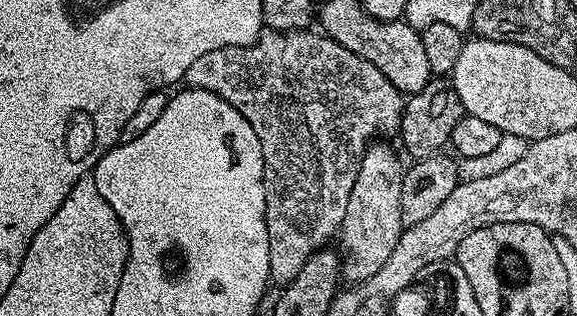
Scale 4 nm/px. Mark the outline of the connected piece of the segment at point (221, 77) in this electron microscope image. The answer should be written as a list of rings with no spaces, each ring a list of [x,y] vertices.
[[[316,29],[295,31],[265,30],[255,43],[245,47],[223,47],[222,49],[210,49],[198,57],[198,61],[192,62],[190,69],[186,69],[183,82],[191,89],[202,89],[206,93],[214,93],[222,97],[222,101],[230,101],[246,121],[258,133],[258,145],[262,145],[262,161],[264,162],[264,188],[266,189],[266,229],[270,237],[270,279],[273,284],[283,285],[294,281],[302,270],[302,265],[310,261],[310,257],[316,251],[327,248],[328,243],[333,242],[334,236],[342,225],[342,217],[346,217],[346,201],[350,201],[350,189],[354,189],[354,177],[358,177],[358,165],[366,153],[369,143],[377,137],[388,137],[388,134],[399,132],[400,117],[404,114],[405,96],[400,90],[390,83],[380,70],[370,61],[350,53],[350,49],[343,47],[338,41],[334,41],[327,33],[321,33]]]

